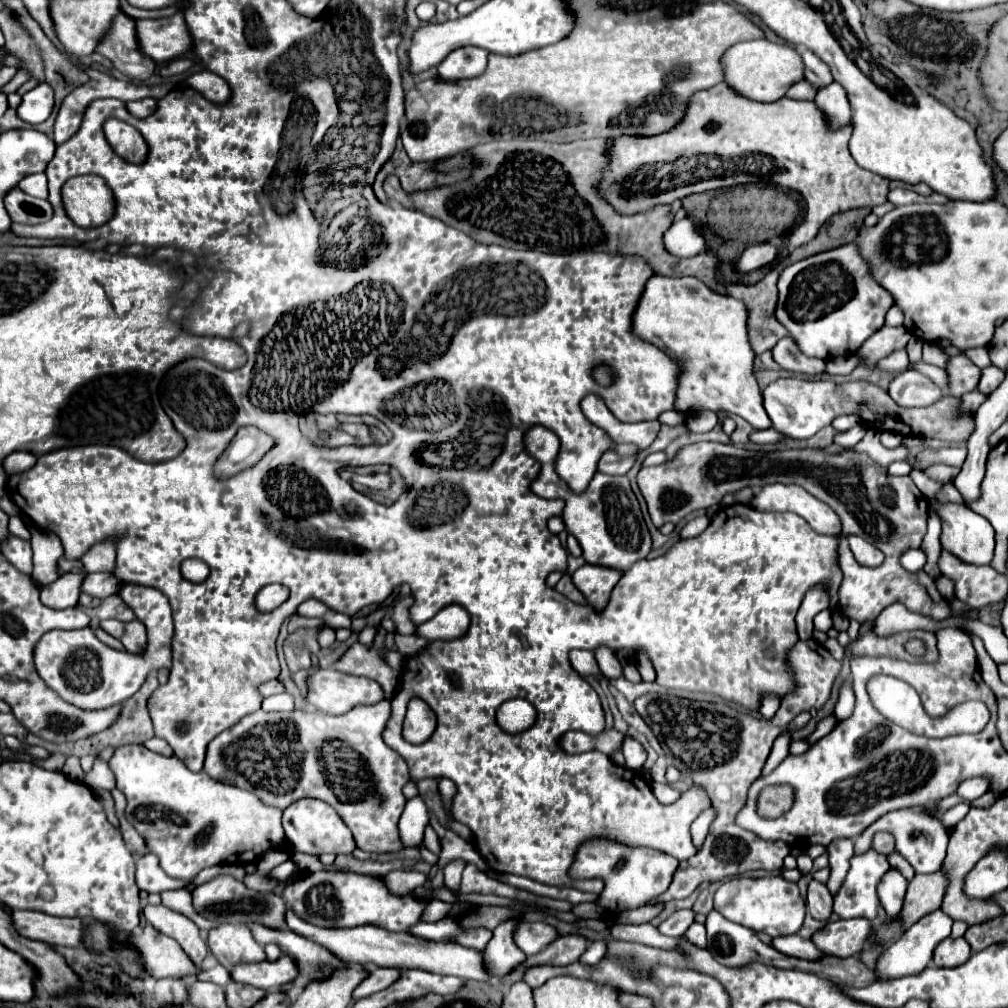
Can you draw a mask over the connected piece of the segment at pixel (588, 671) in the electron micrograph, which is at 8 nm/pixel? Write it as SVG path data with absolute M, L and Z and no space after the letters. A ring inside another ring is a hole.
M570 651L570 663L580 675L600 675L592 651Z

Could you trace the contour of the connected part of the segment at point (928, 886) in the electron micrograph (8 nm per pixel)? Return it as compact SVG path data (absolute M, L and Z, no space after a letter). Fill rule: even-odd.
M938 869L936 873L928 873L928 875L914 875L914 879L908 885L904 909L900 913L900 923L882 925L880 929L876 929L876 937L878 937L876 941L888 943L894 935L900 935L918 919L932 913L932 909L938 909L942 905L942 897L946 889L948 889L948 875L944 869Z

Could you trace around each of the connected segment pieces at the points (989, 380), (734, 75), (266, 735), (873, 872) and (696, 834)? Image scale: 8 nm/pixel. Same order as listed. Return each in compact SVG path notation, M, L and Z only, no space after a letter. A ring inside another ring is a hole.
M994 365L986 367L982 371L982 379L980 379L980 385L978 385L978 391L982 393L992 393L1000 383L1004 381L1004 369L996 369Z
M752 41L738 43L732 49L728 49L726 55L724 55L726 83L732 89L736 89L740 95L744 95L748 99L754 99L754 101L772 103L772 101L778 101L780 97L784 97L786 91L794 83L804 79L804 61L792 45L760 41L758 43L758 53L750 53L750 43ZM742 47L744 47L744 53L742 53ZM746 47L748 47L748 51L746 51Z
M382 699L376 705L360 705L340 717L318 711L288 711L266 713L256 711L244 717L238 725L222 731L210 741L204 761L204 771L224 783L250 787L266 805L286 809L302 797L316 797L332 805L350 827L356 847L368 853L398 853L404 849L398 831L398 819L404 811L404 783L410 779L408 765L382 741L382 731L390 717L390 701Z
M870 849L864 855L854 855L850 859L848 877L834 897L834 913L842 919L878 917L878 893L876 887L882 875L888 871L888 861L884 855Z
M706 809L702 815L698 815L698 819L692 823L692 843L694 847L700 851L702 849L702 843L704 843L704 837L708 833L708 827L712 823L712 815L714 815L714 809Z

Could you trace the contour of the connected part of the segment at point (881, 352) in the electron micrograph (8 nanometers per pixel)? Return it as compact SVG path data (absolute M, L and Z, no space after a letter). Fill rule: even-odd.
M884 325L860 347L858 355L862 359L862 365L876 365L880 359L890 355L892 351L906 347L906 343L908 343L908 331L904 327Z

